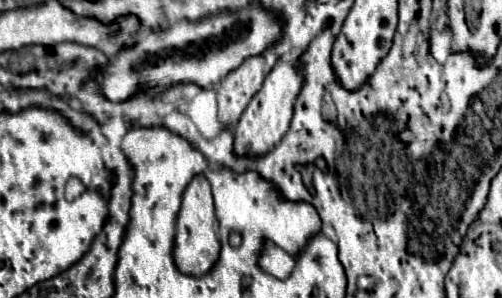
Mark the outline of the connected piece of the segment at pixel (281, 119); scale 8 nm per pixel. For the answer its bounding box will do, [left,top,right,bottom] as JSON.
[233,59,303,157]

